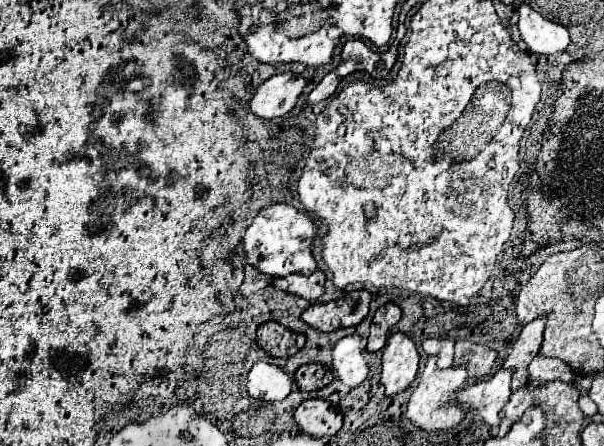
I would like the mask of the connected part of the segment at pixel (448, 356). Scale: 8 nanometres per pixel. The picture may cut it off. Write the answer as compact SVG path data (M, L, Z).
M425 340L423 350L437 356L437 366L449 368L453 364L453 342L451 340Z

